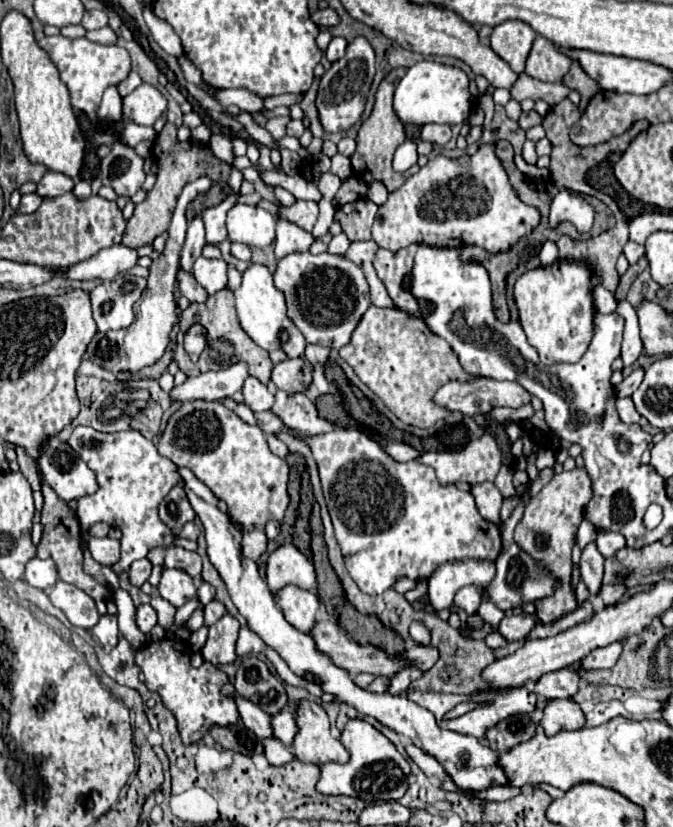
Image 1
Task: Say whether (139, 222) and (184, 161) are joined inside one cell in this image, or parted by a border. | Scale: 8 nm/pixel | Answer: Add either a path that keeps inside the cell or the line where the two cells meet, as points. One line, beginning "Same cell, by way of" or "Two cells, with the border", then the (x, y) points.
Same cell, by way of (166, 191)

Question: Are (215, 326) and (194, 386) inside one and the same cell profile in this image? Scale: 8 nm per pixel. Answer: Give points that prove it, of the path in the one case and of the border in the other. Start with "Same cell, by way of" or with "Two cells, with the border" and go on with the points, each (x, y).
Two cells, with the border (187, 376), (198, 376), (200, 373), (225, 369), (230, 367), (230, 365), (233, 365), (234, 363), (239, 363), (240, 361), (247, 363), (249, 376)

